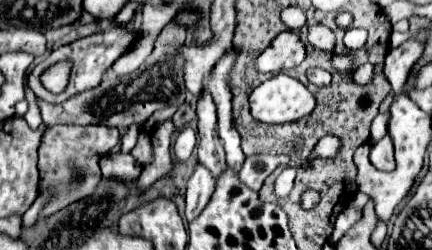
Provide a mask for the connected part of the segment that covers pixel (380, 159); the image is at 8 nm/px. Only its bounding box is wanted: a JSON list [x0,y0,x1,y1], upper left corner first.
[370,136,394,170]

